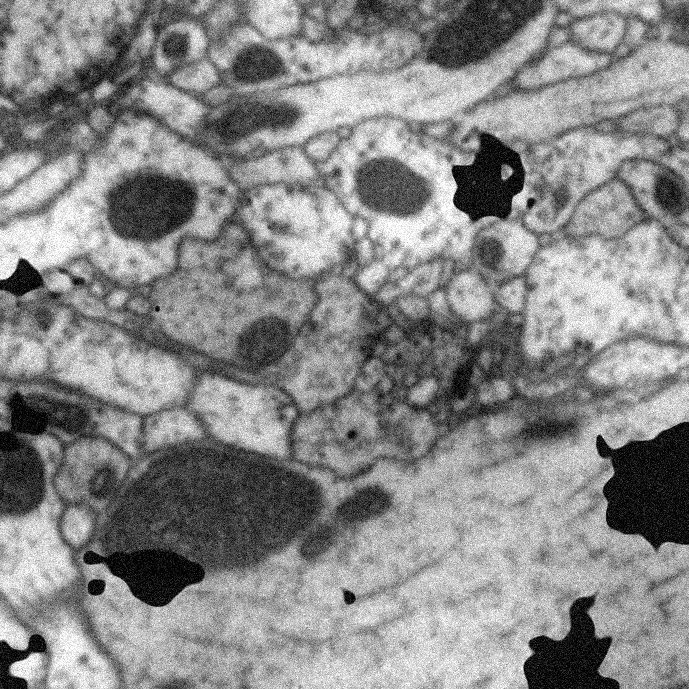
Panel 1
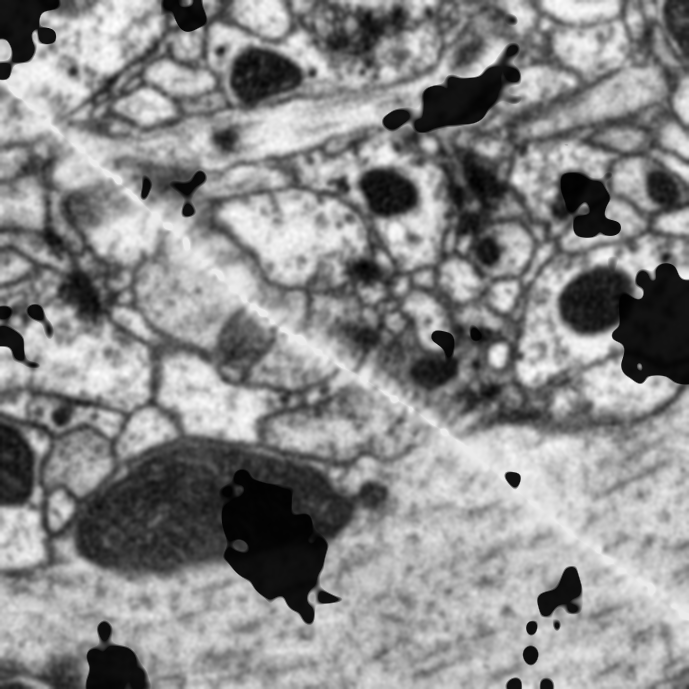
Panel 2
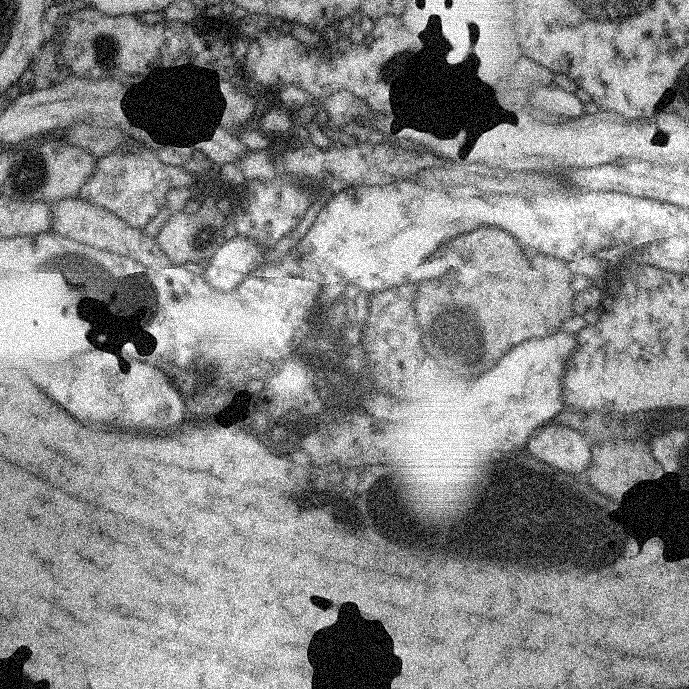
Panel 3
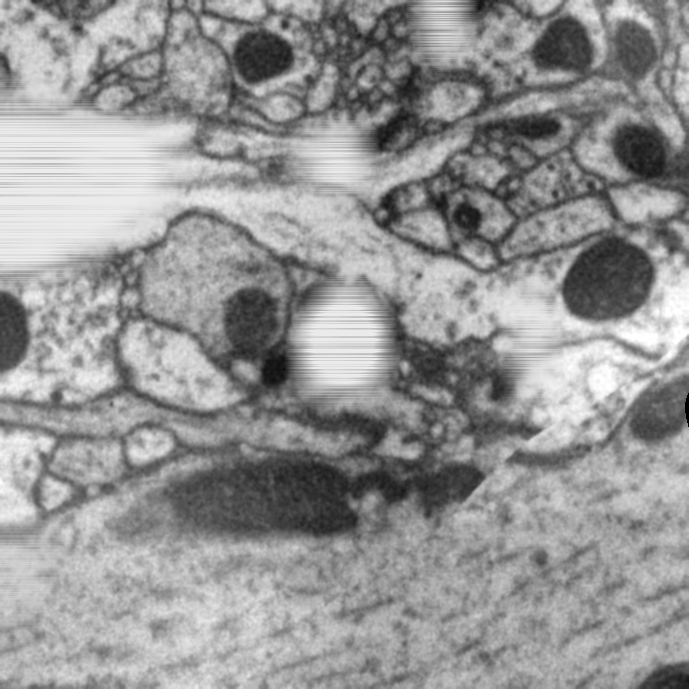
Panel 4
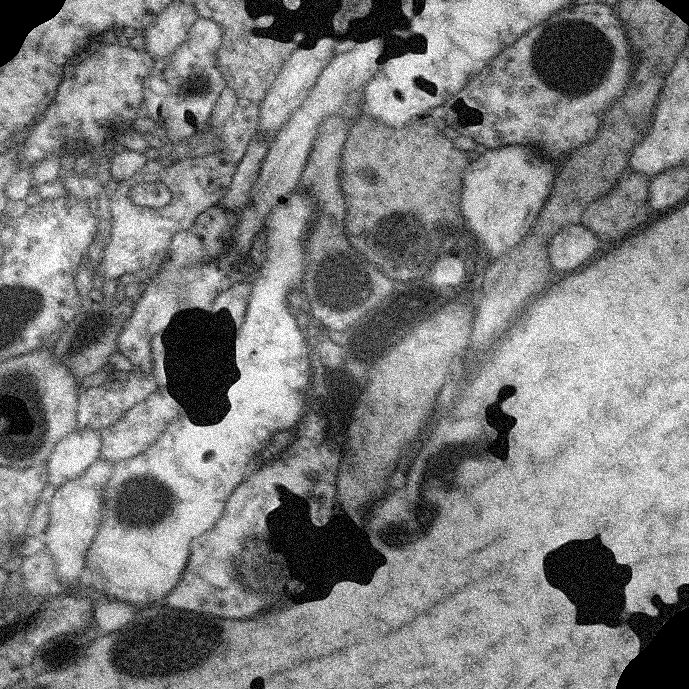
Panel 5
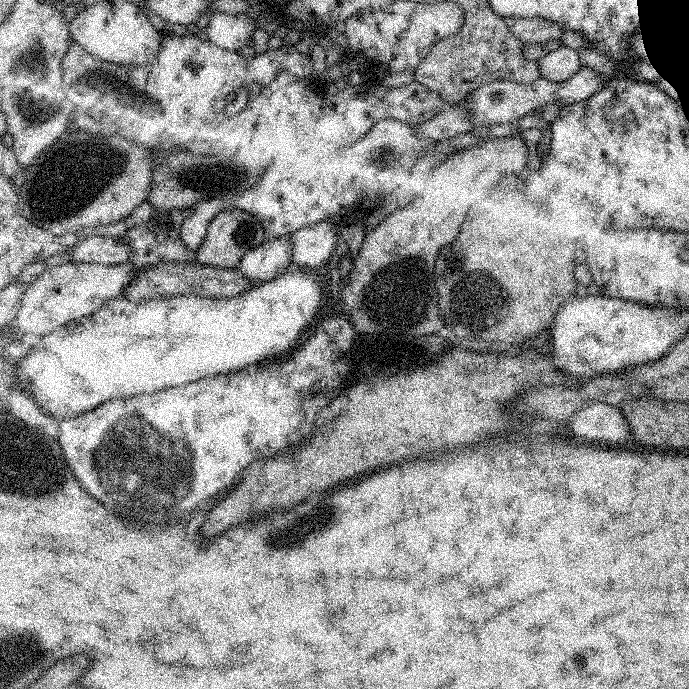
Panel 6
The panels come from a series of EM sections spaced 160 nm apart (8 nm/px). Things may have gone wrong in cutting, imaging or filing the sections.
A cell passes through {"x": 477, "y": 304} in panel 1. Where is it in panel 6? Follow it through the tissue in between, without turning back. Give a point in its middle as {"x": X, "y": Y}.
{"x": 312, "y": 246}

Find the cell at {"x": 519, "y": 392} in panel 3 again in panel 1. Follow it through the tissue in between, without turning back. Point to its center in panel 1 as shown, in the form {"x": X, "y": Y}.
{"x": 257, "y": 419}

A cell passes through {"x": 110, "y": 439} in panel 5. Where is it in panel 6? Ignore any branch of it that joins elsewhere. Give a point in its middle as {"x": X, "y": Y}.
{"x": 163, "y": 280}

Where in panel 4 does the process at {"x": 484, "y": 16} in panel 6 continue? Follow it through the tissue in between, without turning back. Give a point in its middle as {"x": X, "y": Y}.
{"x": 195, "y": 78}

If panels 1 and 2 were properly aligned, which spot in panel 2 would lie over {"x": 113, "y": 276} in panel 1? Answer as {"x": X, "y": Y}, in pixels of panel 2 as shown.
{"x": 105, "y": 269}

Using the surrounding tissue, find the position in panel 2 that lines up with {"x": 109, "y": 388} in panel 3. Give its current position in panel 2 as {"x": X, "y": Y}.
{"x": 604, "y": 396}

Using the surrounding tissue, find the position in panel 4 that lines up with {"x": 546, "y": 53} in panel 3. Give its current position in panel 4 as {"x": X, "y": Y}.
{"x": 139, "y": 43}

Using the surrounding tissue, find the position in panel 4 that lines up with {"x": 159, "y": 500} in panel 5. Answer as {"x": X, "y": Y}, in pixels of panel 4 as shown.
{"x": 595, "y": 290}

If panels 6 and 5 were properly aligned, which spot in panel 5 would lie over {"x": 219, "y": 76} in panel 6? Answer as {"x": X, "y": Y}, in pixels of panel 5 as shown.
{"x": 82, "y": 220}

